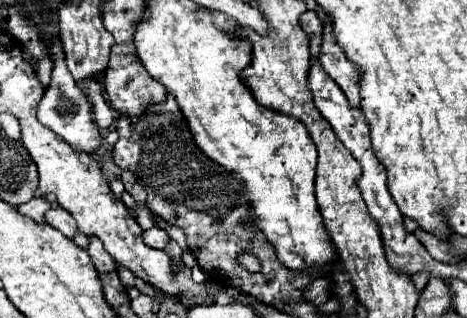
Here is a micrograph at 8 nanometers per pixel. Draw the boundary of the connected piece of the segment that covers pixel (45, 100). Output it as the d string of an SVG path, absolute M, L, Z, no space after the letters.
M50 43L48 55L54 61L54 69L52 69L50 83L44 91L44 97L38 103L38 119L46 127L50 127L54 133L62 135L62 139L68 145L72 145L74 149L84 151L84 153L92 153L102 143L98 125L92 121L92 105L90 105L88 97L84 95L84 91L70 77L70 71L66 67L66 57L64 57L64 47L60 43Z

